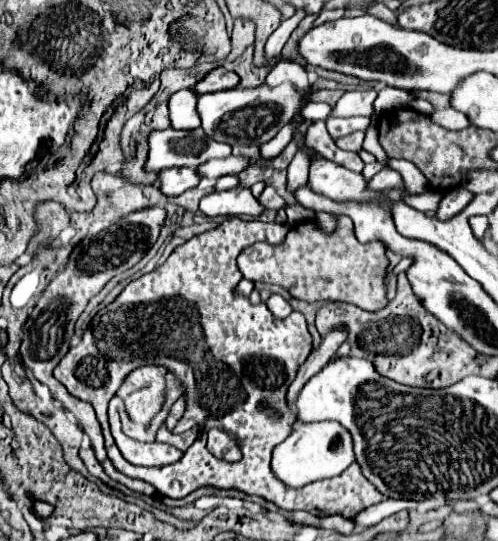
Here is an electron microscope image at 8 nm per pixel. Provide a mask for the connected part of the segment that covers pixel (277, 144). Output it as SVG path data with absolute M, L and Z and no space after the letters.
M290 123L290 125L286 125L284 129L280 129L280 133L278 133L272 141L260 145L262 157L264 157L264 159L274 159L274 157L292 141L292 135L294 135L294 129L292 129L292 123Z

